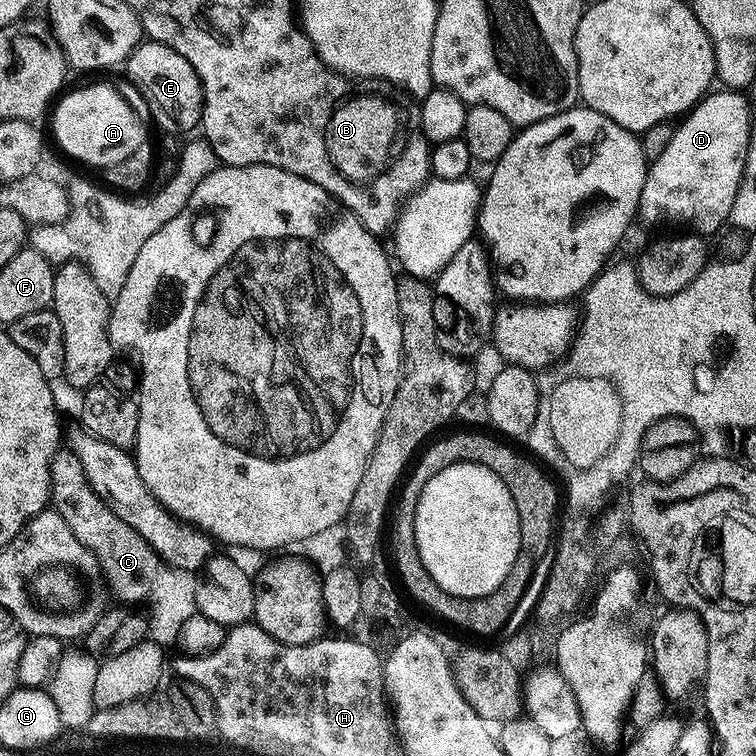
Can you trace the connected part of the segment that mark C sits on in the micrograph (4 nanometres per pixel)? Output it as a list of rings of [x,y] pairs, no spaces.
[[[61,450],[52,459],[52,495],[51,507],[62,518],[66,518],[66,526],[74,530],[74,538],[86,546],[98,558],[100,571],[106,581],[107,587],[120,600],[136,606],[136,603],[147,601],[150,586],[154,577],[162,566],[157,552],[149,546],[146,538],[134,530],[134,526],[126,526],[122,518],[118,518],[116,511],[105,502],[86,478],[86,470],[76,455],[70,450]]]

